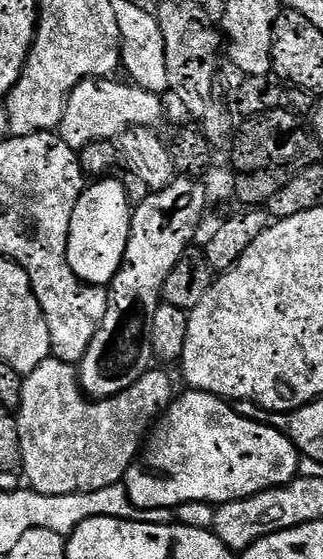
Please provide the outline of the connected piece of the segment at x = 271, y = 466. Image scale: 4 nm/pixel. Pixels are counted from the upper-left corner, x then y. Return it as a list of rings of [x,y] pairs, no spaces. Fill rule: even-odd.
[[[180,392],[167,412],[155,422],[139,456],[129,467],[125,484],[136,510],[174,511],[190,501],[204,501],[218,507],[287,485],[300,476],[301,454],[284,433],[272,425],[263,425],[260,421],[252,421],[250,417],[242,417],[238,408],[232,407],[224,398],[214,397],[212,393],[186,392]]]

